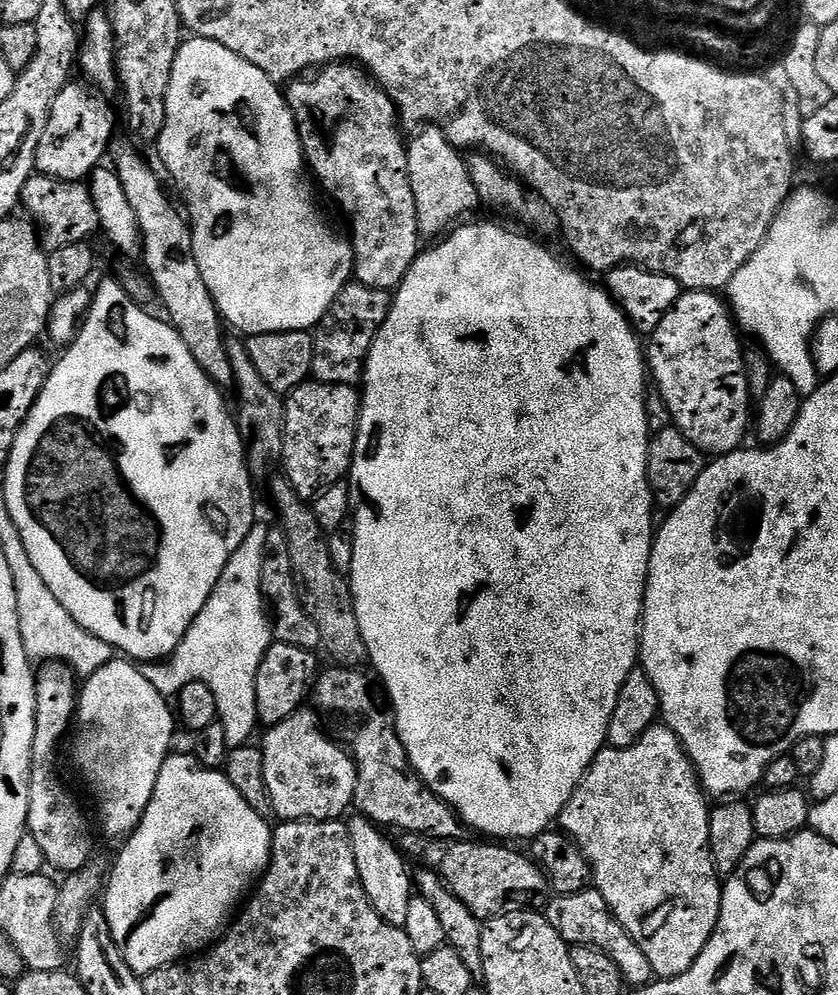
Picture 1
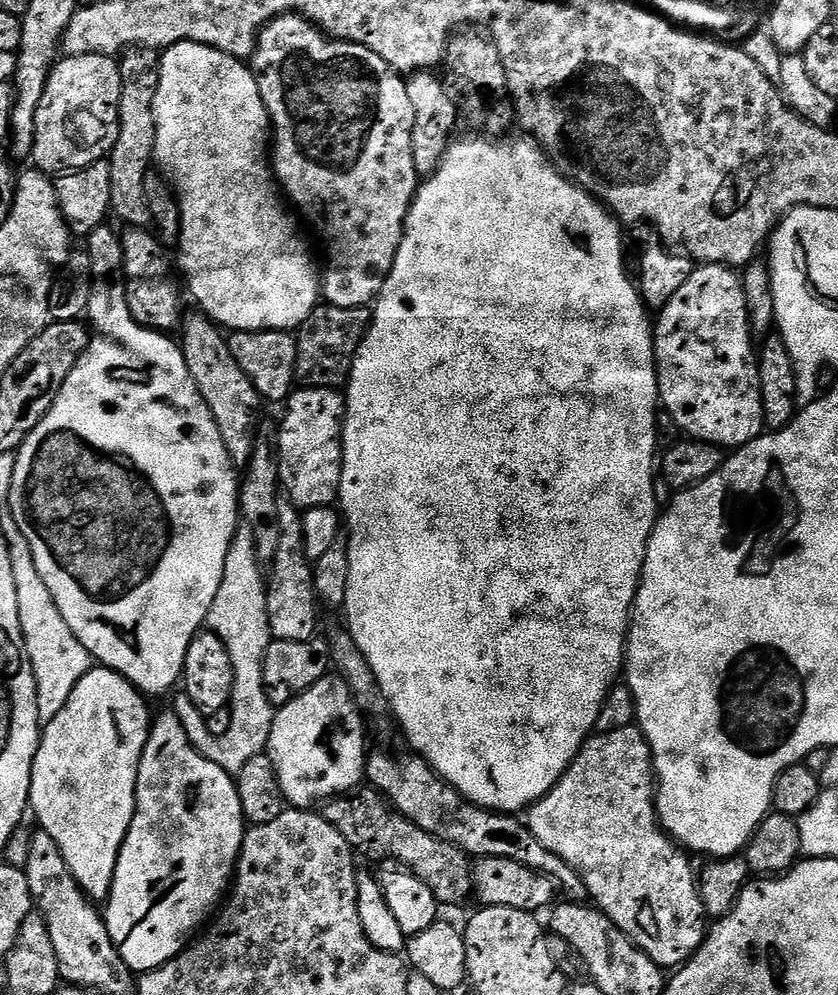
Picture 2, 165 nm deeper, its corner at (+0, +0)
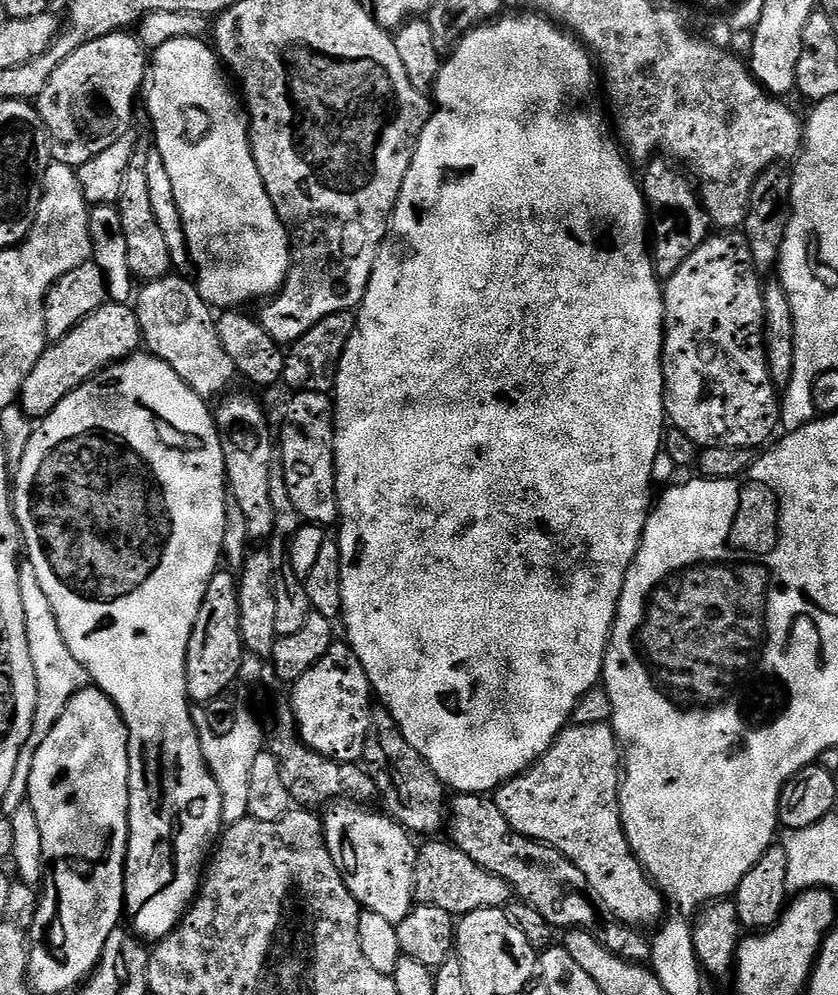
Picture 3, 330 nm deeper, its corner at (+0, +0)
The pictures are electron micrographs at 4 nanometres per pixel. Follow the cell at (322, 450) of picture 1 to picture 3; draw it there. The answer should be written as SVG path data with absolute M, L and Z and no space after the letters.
M298 392L291 397L288 413L284 416L284 429L278 432L278 456L286 470L286 490L290 490L290 502L298 510L301 521L321 526L335 525L340 519L340 503L336 493L336 421L334 400L327 392Z

